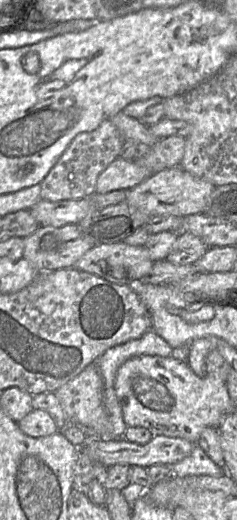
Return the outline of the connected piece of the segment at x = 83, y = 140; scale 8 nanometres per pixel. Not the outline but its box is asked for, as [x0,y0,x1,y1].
[41,120,123,202]

